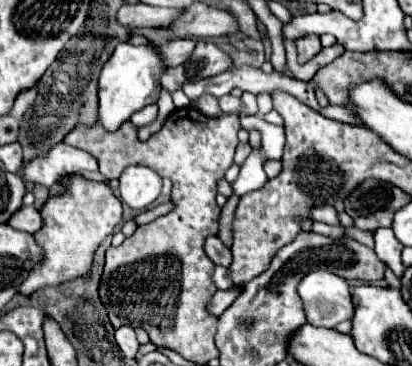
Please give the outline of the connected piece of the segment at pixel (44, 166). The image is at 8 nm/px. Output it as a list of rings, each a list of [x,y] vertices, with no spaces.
[[[54,144],[44,156],[32,158],[20,170],[20,176],[26,182],[52,186],[64,174],[76,174],[80,170],[98,170],[98,162],[84,150],[78,150],[68,144]]]

